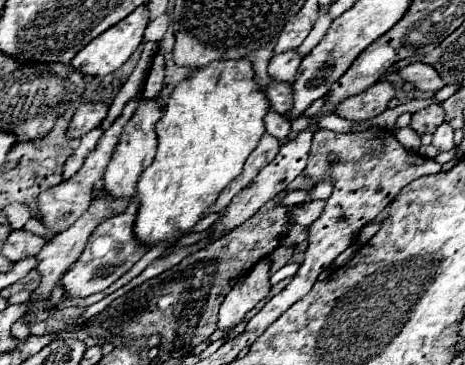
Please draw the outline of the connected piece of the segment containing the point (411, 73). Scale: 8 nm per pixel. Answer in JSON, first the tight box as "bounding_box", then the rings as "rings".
{"bounding_box":[399,62,445,94],"rings":[[[423,62],[409,64],[399,74],[403,76],[405,82],[411,82],[421,92],[433,92],[435,94],[445,86],[441,76],[429,64],[423,64]]]}

